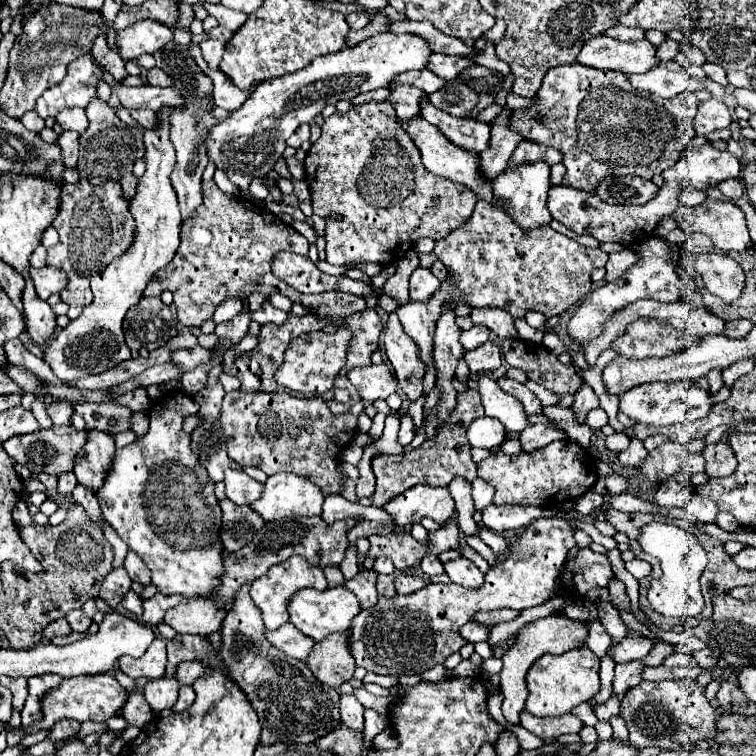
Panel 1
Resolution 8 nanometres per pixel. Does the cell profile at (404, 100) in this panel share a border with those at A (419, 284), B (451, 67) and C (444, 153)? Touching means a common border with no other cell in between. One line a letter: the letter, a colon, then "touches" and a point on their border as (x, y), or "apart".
A: apart
B: apart
C: touches (407, 118)

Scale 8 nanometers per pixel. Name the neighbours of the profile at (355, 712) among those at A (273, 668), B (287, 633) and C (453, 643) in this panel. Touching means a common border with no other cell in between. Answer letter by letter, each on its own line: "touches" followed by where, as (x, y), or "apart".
A: touches (339, 710)
B: apart
C: apart

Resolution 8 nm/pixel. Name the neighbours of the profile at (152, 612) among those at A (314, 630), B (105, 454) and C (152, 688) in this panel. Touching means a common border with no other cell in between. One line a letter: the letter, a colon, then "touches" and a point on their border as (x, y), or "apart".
A: apart
B: apart
C: apart

